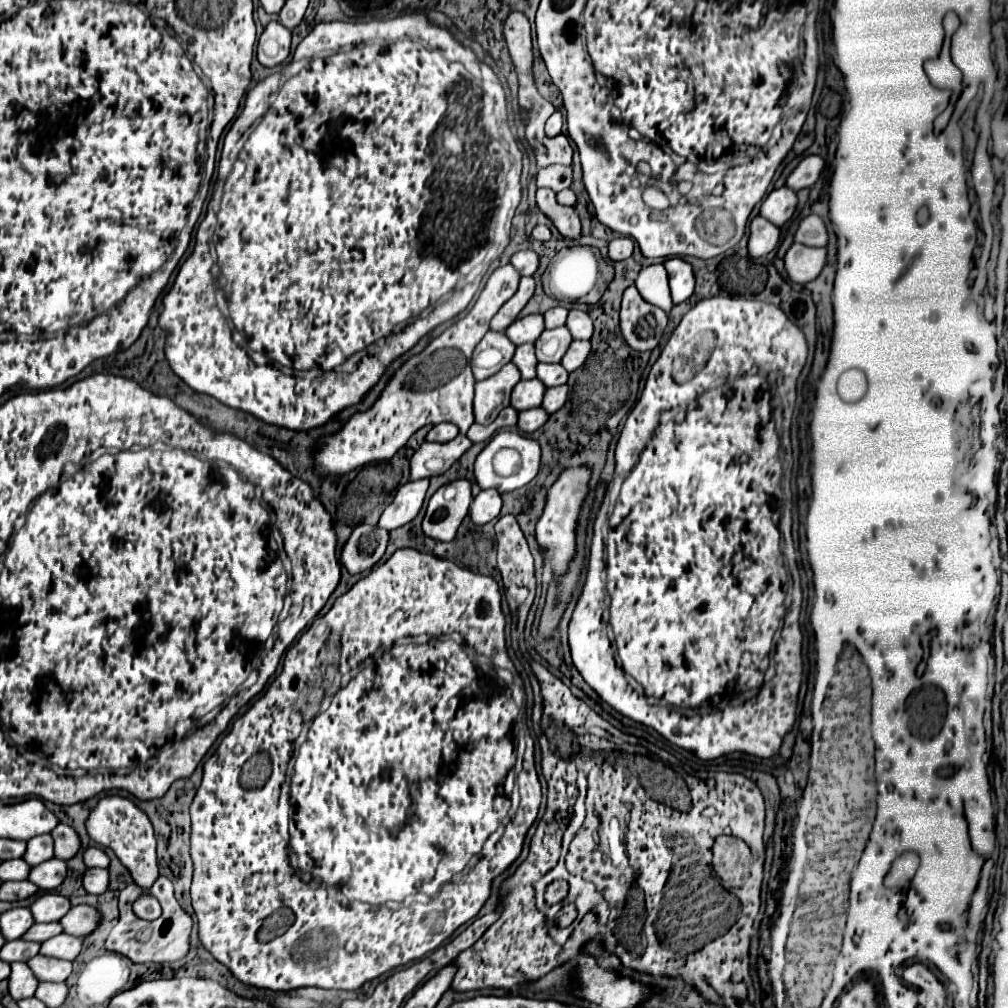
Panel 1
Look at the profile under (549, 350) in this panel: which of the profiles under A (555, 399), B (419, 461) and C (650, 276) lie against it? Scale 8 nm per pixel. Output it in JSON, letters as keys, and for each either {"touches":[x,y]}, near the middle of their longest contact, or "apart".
{"A":"apart","B":"apart","C":"apart"}

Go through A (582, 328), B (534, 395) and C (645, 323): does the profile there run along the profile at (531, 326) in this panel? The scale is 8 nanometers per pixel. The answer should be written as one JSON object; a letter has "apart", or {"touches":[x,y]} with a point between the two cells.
{"A":"apart","B":"apart","C":"apart"}

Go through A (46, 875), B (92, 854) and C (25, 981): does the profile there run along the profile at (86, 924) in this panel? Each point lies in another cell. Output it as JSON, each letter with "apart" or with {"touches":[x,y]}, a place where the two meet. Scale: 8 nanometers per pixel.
{"A":"apart","B":"apart","C":"apart"}

